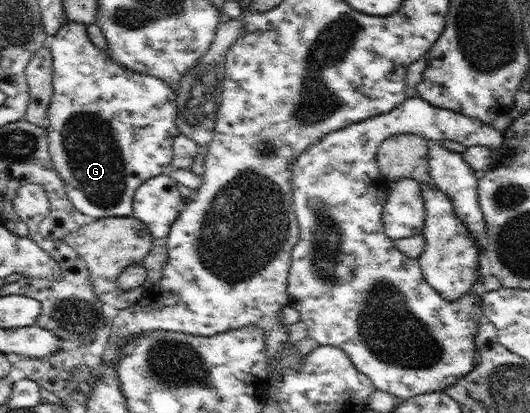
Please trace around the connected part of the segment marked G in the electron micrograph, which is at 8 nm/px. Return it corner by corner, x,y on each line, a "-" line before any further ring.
68,20
48,42
53,57
54,70
53,96
50,100
47,117
49,124
46,127
49,131
48,151
50,152
55,170
65,185
69,200
79,212
82,212
85,216
94,217
96,220
100,220
101,217
130,216
133,213
133,197
135,191
141,186
141,183
167,172
167,169
171,165
174,141
176,136
180,134
175,122
177,116
177,94
159,77
142,75
118,64
109,56
106,49
98,48
92,43
90,38
88,38
88,34
86,34
86,28
87,25
83,23

